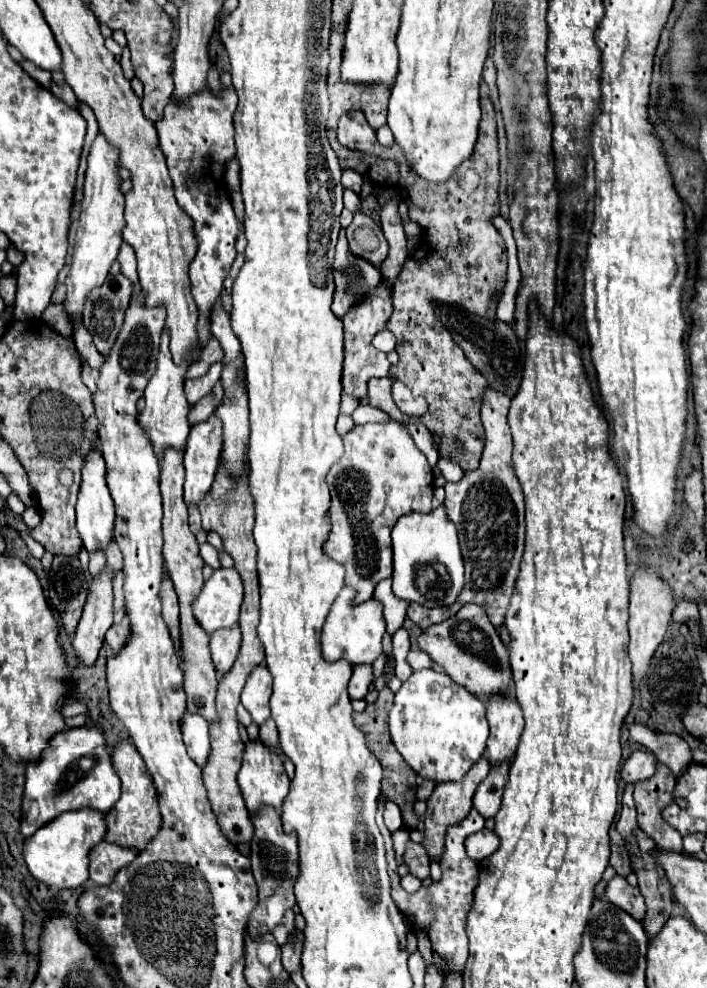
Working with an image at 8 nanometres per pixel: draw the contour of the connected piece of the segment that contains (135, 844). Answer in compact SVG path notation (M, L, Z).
M130 741L120 743L112 751L112 759L114 759L116 773L120 775L120 781L122 781L122 795L120 795L118 803L112 807L112 811L106 813L106 823L108 823L106 841L116 843L120 847L142 851L148 845L148 841L152 841L152 837L156 837L156 833L160 831L158 793L152 783L152 777L146 771L146 765L144 765L140 753L132 747Z

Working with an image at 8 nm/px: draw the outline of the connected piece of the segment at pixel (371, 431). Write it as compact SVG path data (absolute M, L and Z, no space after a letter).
M400 421L356 425L342 439L344 439L344 455L336 465L330 467L328 477L326 477L330 485L330 495L332 495L332 507L330 507L332 531L324 545L324 551L328 557L332 557L334 561L346 567L346 585L354 587L358 593L354 603L362 603L368 597L372 597L374 587L382 579L392 577L390 531L396 525L396 521L408 513L428 513L430 511L434 475L432 475L432 467L428 459L414 445L412 437L408 435L408 431L402 427Z

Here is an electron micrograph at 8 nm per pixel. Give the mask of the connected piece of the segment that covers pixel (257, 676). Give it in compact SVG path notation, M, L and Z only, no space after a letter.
M258 665L256 671L250 673L244 689L242 689L242 705L250 711L252 719L262 725L270 717L270 695L272 695L272 675L264 665Z

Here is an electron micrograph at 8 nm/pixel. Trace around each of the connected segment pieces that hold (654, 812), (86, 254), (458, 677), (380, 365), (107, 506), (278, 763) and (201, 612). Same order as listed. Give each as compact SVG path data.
M656 761L656 773L648 781L634 785L638 827L656 841L660 851L682 851L682 835L662 819L662 809L672 803L676 777L666 765Z
M98 133L94 139L90 153L88 153L88 171L86 171L86 183L84 183L84 201L82 201L82 215L80 215L80 227L76 233L74 253L72 253L72 267L66 277L66 313L76 315L82 313L84 301L90 295L90 291L104 283L104 277L108 277L108 269L114 263L118 255L118 247L122 245L120 229L124 227L124 193L120 191L120 161L118 151L104 141L104 135Z
M466 605L466 619L446 619L432 625L418 637L418 647L426 651L432 661L446 669L446 673L460 685L464 685L474 695L494 695L500 689L510 687L512 669L508 647L500 641L498 631L490 623L486 611L480 605Z
M386 279L380 281L378 289L372 291L372 297L366 297L360 301L360 305L354 305L352 311L344 315L344 375L342 375L342 387L348 395L354 395L362 399L366 395L366 383L372 377L386 377L390 363L386 359L386 353L372 347L372 337L386 329L386 321L392 313L392 289Z
M92 449L92 453L88 453L84 469L82 469L82 483L80 483L80 491L78 491L78 503L76 503L76 527L78 527L84 547L88 551L94 551L98 545L106 549L106 545L112 537L112 531L114 531L114 501L108 493L104 475L106 475L104 459L98 453L98 449Z
M248 741L246 749L244 749L244 757L242 757L242 769L238 773L238 783L246 801L246 807L256 813L258 807L262 805L270 805L274 809L282 807L284 797L288 795L288 787L290 787L290 779L284 773L284 765L280 755L276 753L274 747L264 745L262 741Z
M216 569L192 605L194 617L206 633L232 627L238 623L242 597L242 579L236 569Z

